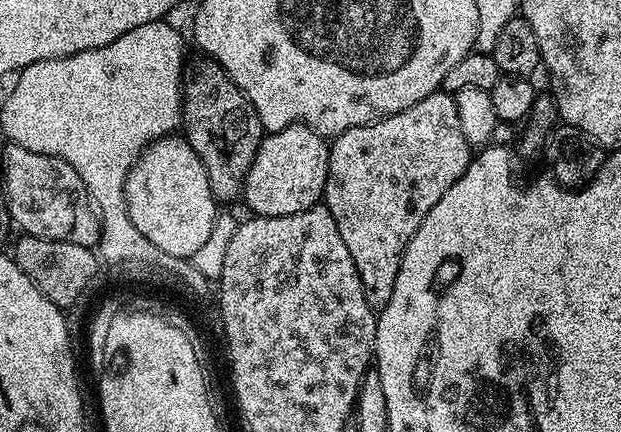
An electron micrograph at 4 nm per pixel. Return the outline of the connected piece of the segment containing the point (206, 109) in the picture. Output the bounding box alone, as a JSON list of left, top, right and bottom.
[182,57,264,204]

